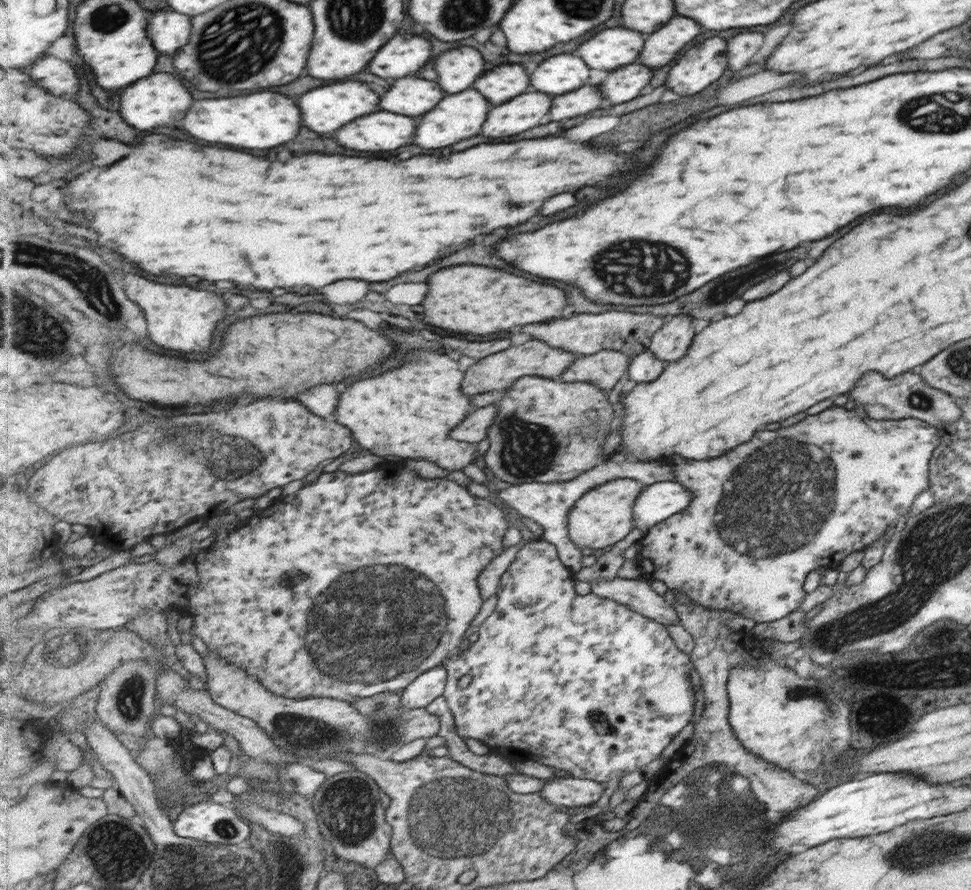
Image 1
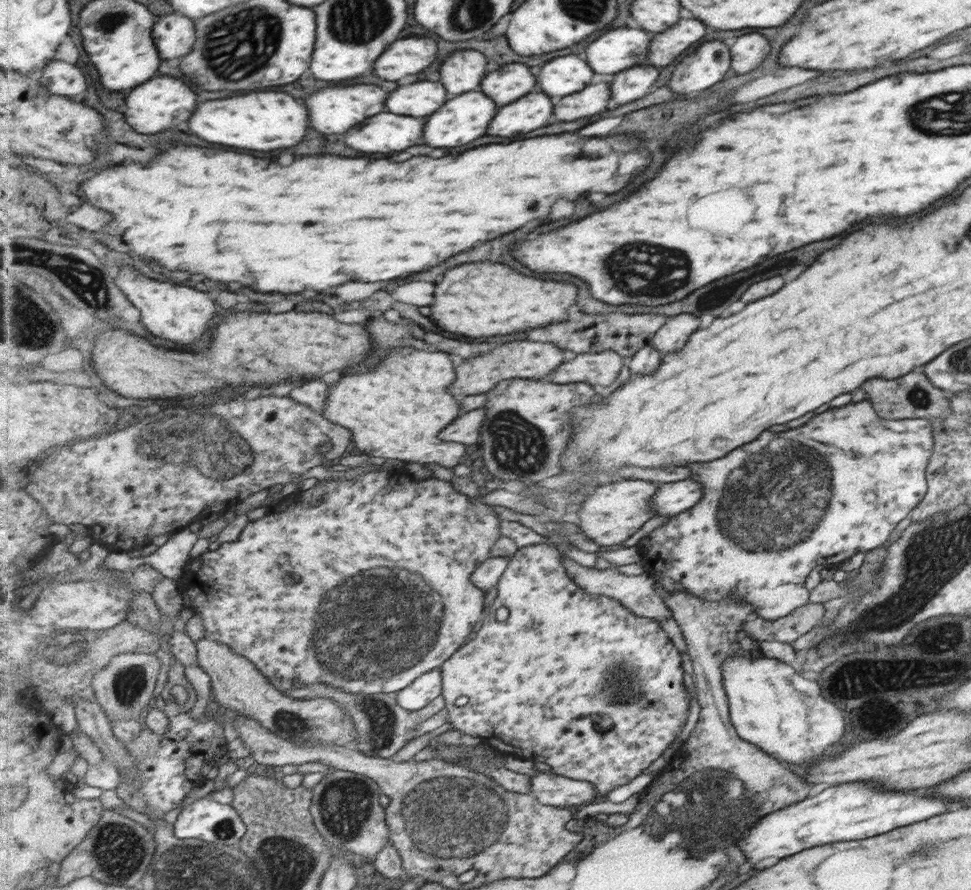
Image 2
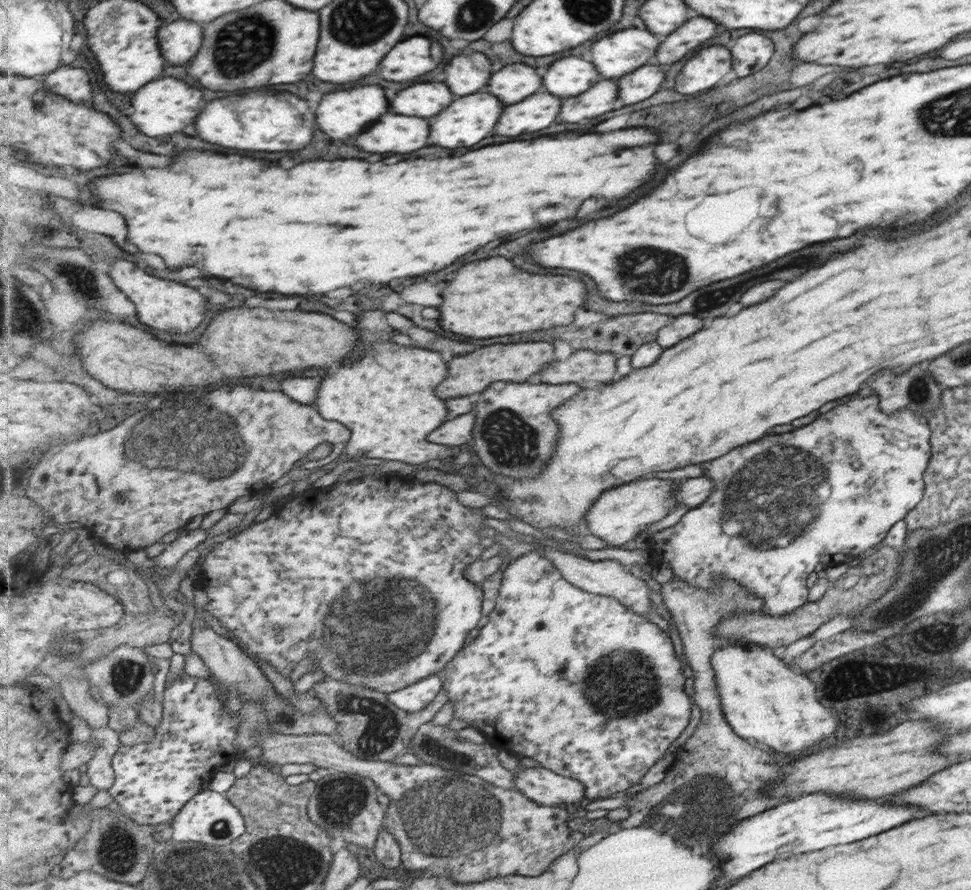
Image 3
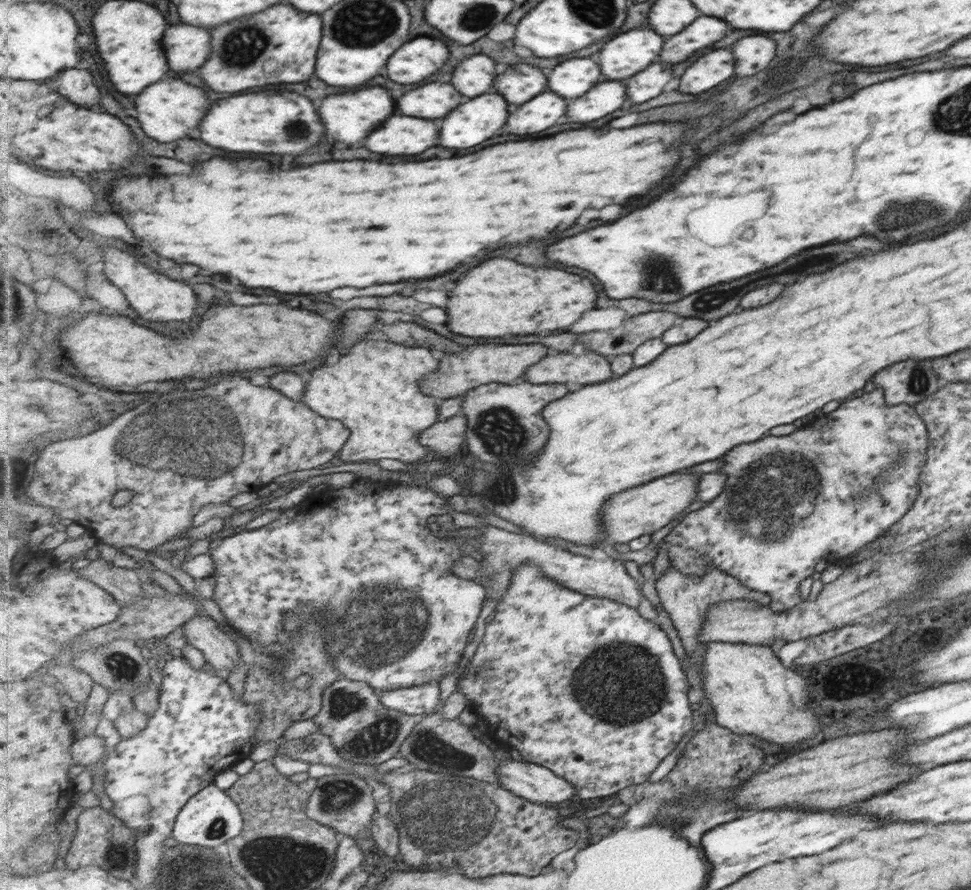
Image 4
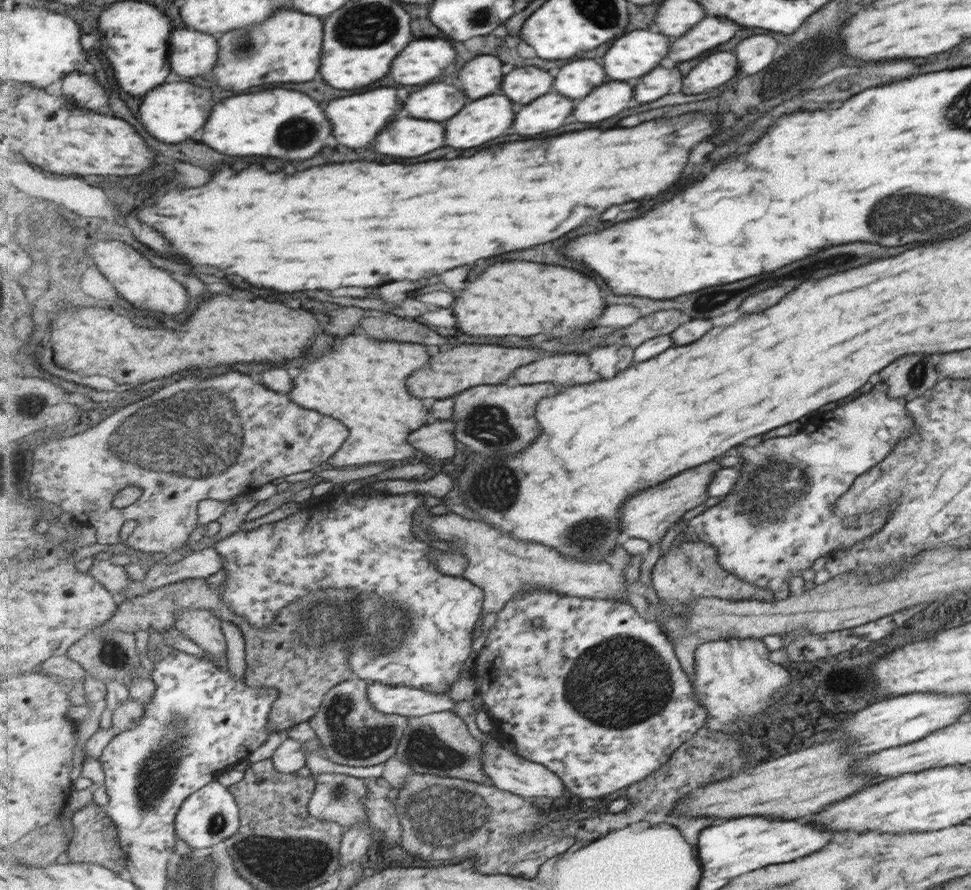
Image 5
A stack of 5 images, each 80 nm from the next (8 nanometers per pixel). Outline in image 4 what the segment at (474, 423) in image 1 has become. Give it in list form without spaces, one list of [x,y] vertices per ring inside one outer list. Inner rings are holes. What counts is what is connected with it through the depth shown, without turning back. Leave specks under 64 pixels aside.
[[[463,414],[454,416],[446,421],[436,422],[427,429],[419,439],[423,446],[433,451],[433,456],[445,456],[453,459],[458,452],[467,454],[466,432],[469,429],[469,418]]]

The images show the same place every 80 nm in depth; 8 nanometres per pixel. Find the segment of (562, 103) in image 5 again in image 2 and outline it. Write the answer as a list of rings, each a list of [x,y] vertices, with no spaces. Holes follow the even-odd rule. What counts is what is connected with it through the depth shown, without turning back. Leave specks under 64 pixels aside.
[[[535,92],[519,102],[513,102],[499,110],[489,134],[511,138],[515,134],[527,134],[531,130],[543,128],[549,124],[555,112],[555,104],[551,96]]]

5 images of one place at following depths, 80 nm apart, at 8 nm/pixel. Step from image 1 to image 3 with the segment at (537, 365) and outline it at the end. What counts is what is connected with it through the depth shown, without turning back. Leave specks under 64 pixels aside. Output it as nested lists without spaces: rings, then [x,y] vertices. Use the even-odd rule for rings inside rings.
[[[519,342],[519,344],[493,344],[475,350],[473,354],[459,356],[449,362],[449,376],[437,388],[441,398],[450,399],[483,392],[497,380],[505,382],[525,382],[529,376],[537,374],[543,366],[555,362],[555,346],[549,342]]]

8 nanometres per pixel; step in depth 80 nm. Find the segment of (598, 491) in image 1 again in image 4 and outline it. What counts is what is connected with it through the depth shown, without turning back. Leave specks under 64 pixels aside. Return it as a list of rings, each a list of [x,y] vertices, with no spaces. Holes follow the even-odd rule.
[[[671,473],[610,497],[602,511],[603,528],[606,528],[608,542],[624,548],[625,544],[635,538],[646,534],[651,535],[657,530],[665,528],[673,517],[696,500],[699,476],[701,475]]]

